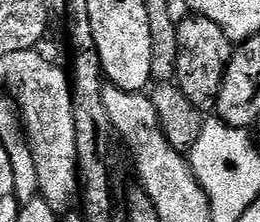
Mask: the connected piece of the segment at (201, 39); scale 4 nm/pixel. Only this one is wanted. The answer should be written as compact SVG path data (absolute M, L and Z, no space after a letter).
M189 16L178 23L177 32L177 72L174 81L191 104L199 111L211 112L215 109L215 97L221 92L223 77L231 59L233 44L217 24L208 18Z

